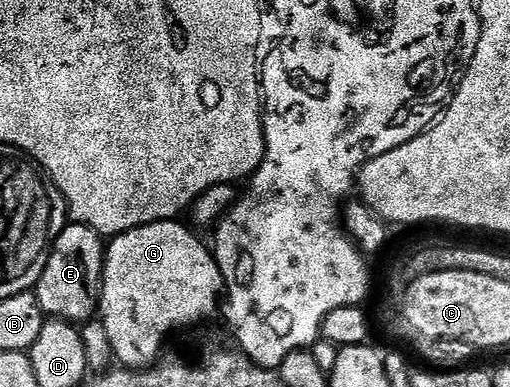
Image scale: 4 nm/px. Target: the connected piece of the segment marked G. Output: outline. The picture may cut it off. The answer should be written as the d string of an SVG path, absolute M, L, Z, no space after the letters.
M171 220L169 222L153 222L147 226L137 226L123 234L113 235L109 239L108 245L105 247L106 262L102 266L102 296L100 299L100 319L107 329L108 340L111 341L111 348L113 350L113 357L121 363L123 367L132 370L145 370L146 367L155 365L157 363L163 349L166 337L173 332L177 326L190 326L193 322L198 322L201 318L206 318L218 306L218 297L223 297L224 283L222 280L222 273L218 267L218 259L214 257L211 247L206 246L189 230L186 226L181 226L181 221Z

